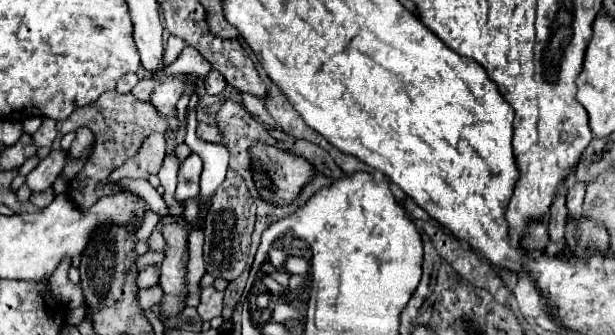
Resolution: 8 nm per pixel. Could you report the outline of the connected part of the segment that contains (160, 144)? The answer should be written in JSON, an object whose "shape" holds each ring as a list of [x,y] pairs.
{"shape":[[[154,133],[144,141],[142,149],[124,163],[124,167],[118,167],[112,173],[112,181],[120,181],[124,177],[148,179],[150,175],[158,175],[164,155],[166,155],[166,139],[162,133]]]}

